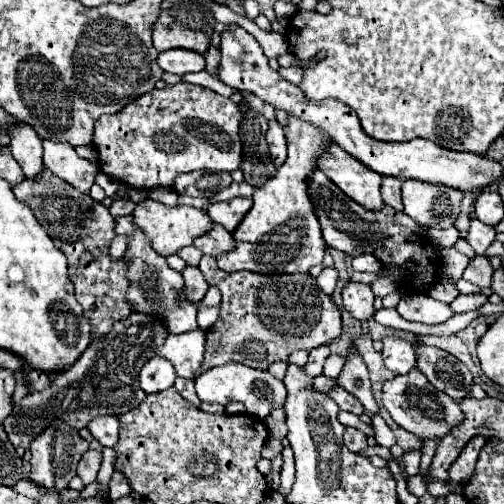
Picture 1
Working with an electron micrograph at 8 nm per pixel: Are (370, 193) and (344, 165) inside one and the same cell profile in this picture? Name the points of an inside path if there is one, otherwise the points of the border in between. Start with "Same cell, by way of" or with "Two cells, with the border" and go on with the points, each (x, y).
Same cell, by way of (357, 183)

